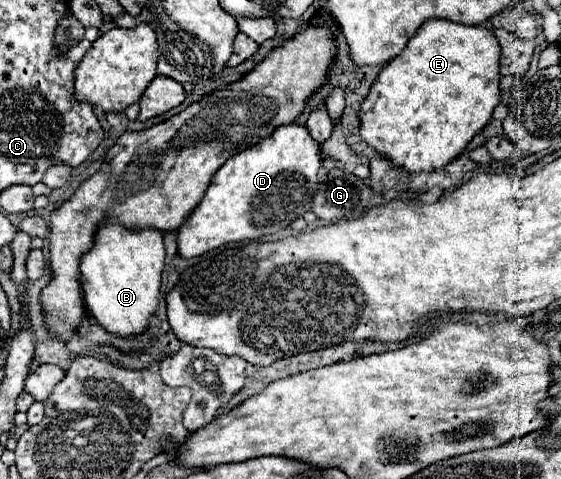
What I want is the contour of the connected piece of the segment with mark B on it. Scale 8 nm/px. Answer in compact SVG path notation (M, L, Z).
M107 219L97 227L93 247L81 255L81 289L89 313L113 335L131 337L147 329L149 317L159 305L161 271L165 261L163 233L159 229L133 231Z

